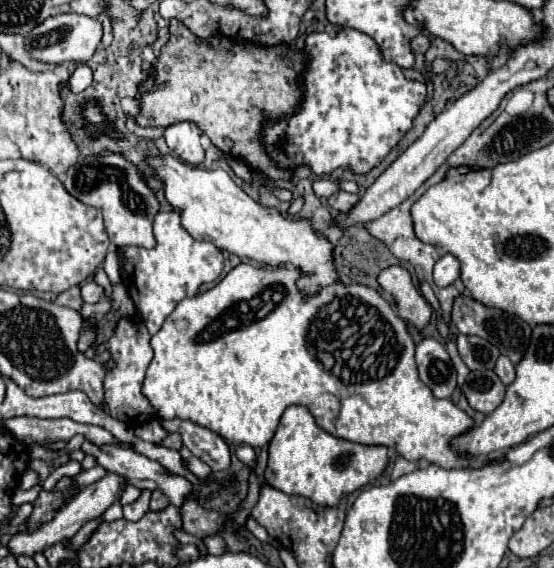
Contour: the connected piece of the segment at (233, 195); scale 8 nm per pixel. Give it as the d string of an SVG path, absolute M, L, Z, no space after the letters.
M148 157L148 163L154 167L158 179L164 181L164 193L168 203L182 213L182 227L200 241L214 243L218 249L226 249L238 257L248 257L258 263L266 263L270 267L286 265L300 271L298 289L304 295L316 295L322 287L330 283L340 283L340 273L334 265L334 245L318 231L314 231L312 221L306 217L284 217L278 209L264 207L250 199L222 169L200 169L192 167L176 157Z

